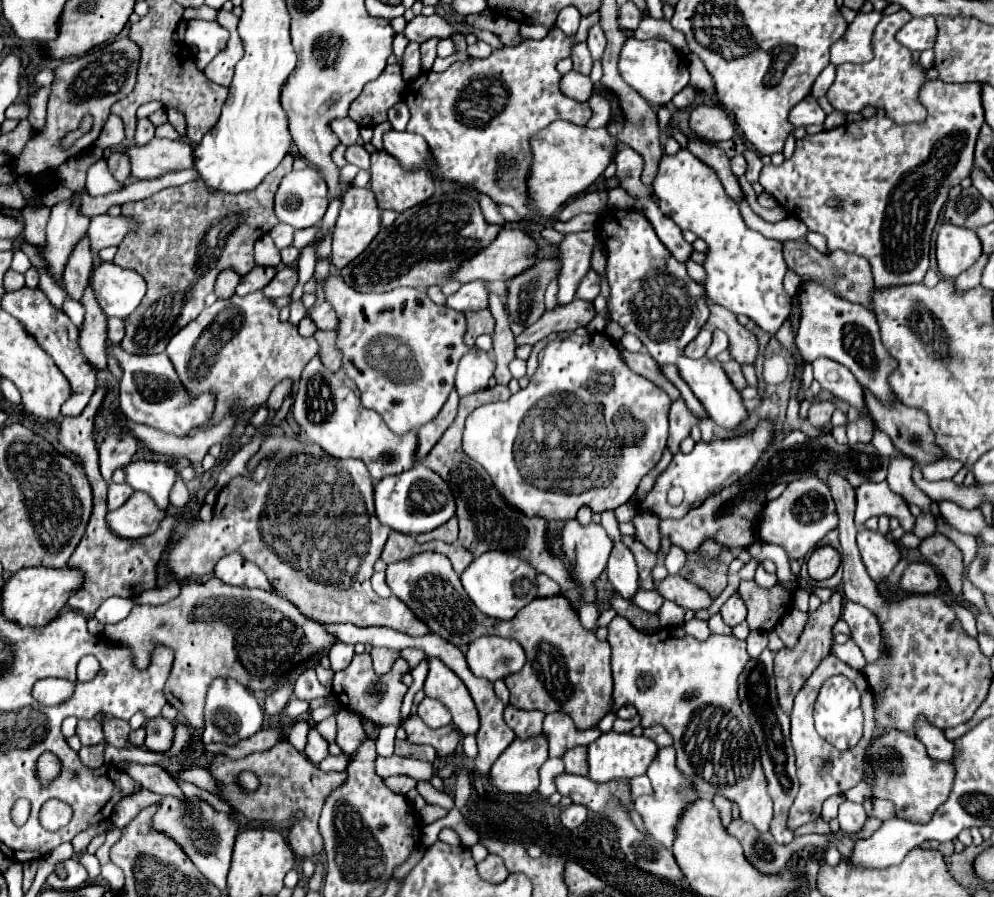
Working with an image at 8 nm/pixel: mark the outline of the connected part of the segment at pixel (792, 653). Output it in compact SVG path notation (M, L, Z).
M836 590L828 602L820 604L820 608L810 614L810 620L808 620L808 624L806 624L806 628L804 628L798 644L794 648L782 648L776 654L776 658L774 658L774 674L776 674L778 702L780 702L780 706L782 706L782 710L786 714L790 714L792 704L794 704L794 696L802 688L804 680L816 670L816 666L820 664L820 660L830 654L830 646L832 646L832 626L842 616L842 604L844 604L844 596L842 596L842 592Z

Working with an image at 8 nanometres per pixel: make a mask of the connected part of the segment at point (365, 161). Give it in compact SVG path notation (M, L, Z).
M354 144L354 146L348 146L346 150L346 160L348 164L356 164L358 168L362 170L370 170L370 154L364 146L360 144Z

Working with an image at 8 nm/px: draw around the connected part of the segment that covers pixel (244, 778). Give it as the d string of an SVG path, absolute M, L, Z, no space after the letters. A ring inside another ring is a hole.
M240 772L238 774L238 786L242 788L242 792L256 792L256 788L260 788L260 780L256 774L252 772Z

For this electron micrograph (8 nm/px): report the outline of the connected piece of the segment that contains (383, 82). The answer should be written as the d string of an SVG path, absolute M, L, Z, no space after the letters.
M388 64L384 72L364 86L364 92L350 104L350 118L358 126L374 128L386 122L386 112L390 106L404 98L404 80L398 64Z

